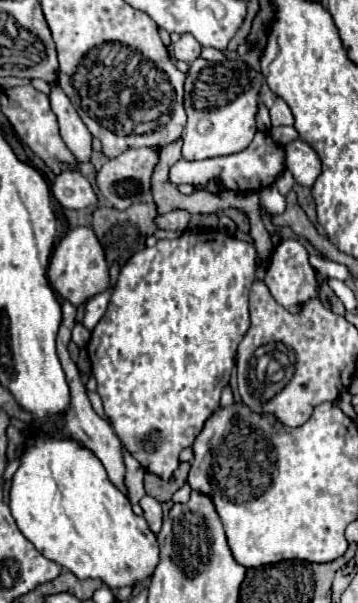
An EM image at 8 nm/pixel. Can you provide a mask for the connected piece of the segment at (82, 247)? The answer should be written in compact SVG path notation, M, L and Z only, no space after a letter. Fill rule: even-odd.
M90 227L66 229L64 237L60 239L60 243L52 251L48 279L50 279L52 287L76 307L86 303L90 297L108 289L108 285L110 285L108 263L104 259L104 251L102 251L102 247Z

